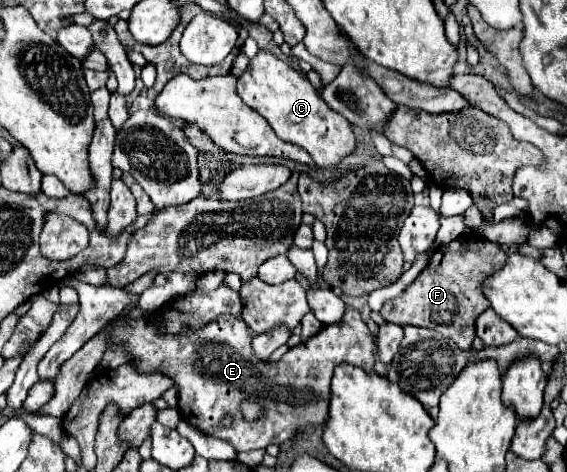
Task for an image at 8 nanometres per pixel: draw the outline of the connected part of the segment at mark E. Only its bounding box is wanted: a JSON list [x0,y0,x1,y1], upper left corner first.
[108,307,376,453]

